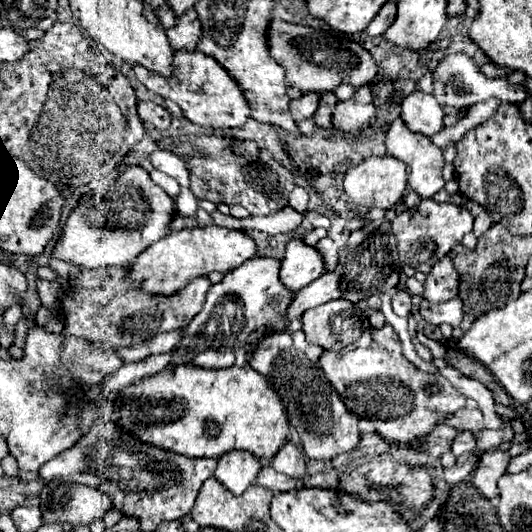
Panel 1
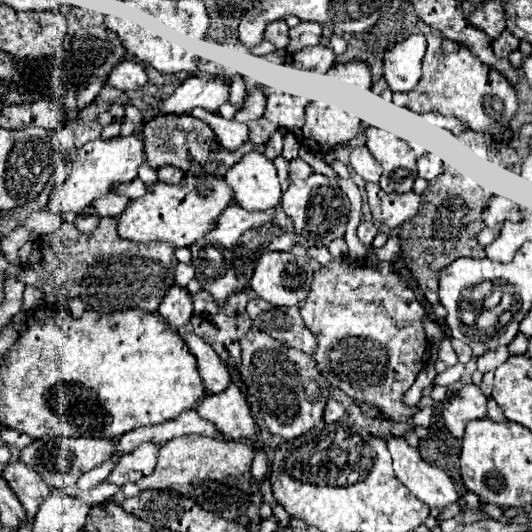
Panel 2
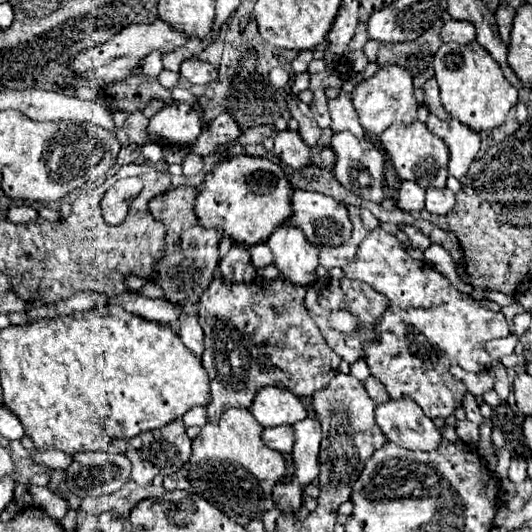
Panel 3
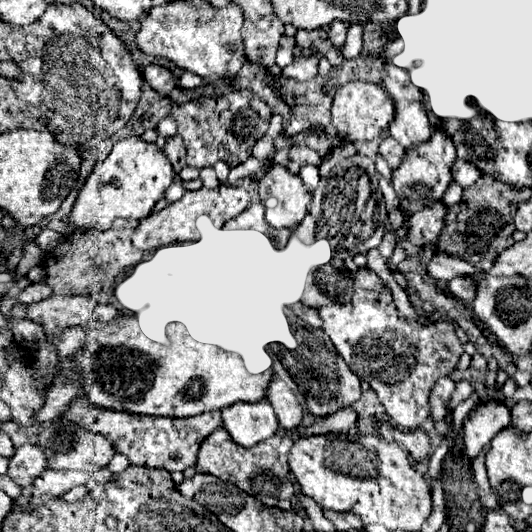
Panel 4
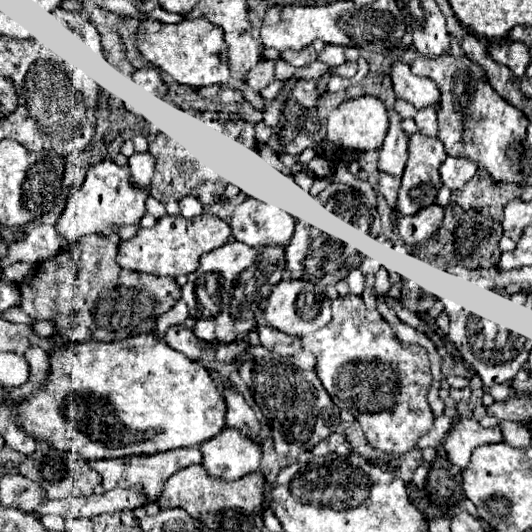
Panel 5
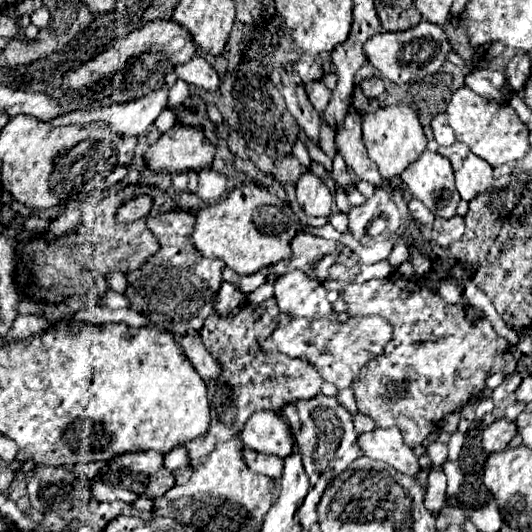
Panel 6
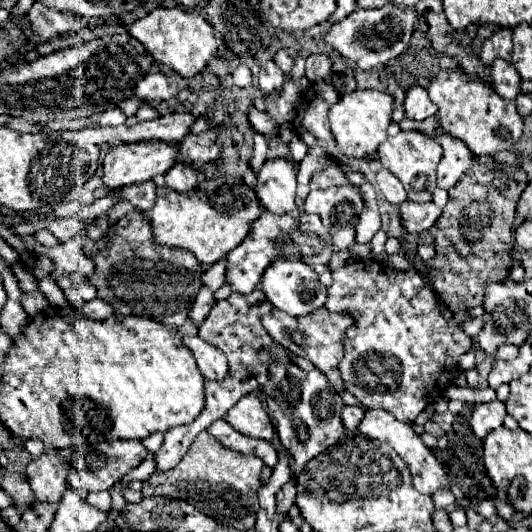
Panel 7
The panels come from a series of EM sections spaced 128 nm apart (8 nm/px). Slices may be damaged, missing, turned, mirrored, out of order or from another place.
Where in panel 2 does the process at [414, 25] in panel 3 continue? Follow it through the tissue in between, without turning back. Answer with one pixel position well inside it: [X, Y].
[352, 0]

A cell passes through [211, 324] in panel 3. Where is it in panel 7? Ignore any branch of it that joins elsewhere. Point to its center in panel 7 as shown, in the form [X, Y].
[234, 326]

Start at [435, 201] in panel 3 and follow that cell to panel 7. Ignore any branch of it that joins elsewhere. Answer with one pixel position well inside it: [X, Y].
[416, 218]

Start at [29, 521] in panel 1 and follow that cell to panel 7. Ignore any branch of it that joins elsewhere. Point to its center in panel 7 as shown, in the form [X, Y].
[46, 477]

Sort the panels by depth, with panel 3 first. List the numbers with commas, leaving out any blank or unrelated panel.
3, 6, 7, 2, 5, 4, 1

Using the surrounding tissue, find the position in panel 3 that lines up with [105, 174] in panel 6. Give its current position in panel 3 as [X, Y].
[94, 168]

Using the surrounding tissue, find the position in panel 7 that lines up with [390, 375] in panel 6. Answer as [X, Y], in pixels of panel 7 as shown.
[375, 355]

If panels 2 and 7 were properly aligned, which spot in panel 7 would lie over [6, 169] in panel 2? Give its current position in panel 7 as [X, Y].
[27, 175]

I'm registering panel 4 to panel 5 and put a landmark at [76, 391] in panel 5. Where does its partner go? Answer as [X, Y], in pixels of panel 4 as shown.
[94, 354]

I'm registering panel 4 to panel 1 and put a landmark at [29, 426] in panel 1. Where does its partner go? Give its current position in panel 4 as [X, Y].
[13, 379]

